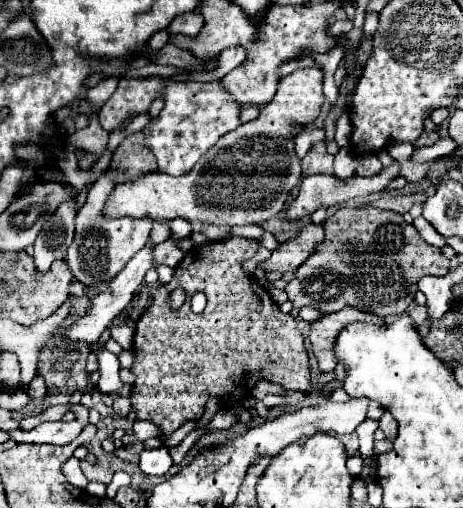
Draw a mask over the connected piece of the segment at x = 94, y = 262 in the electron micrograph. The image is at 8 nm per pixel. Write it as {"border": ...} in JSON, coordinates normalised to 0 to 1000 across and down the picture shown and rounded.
{"border":[[[233,339],[225,350],[212,350],[190,378],[190,390],[181,406],[164,421],[164,465],[160,476],[147,488],[143,516],[160,539],[164,551],[173,551],[181,563],[216,563],[238,555],[272,520],[276,512],[320,476],[328,441],[307,429],[233,429],[220,421],[233,386],[251,370],[246,346]]]}

